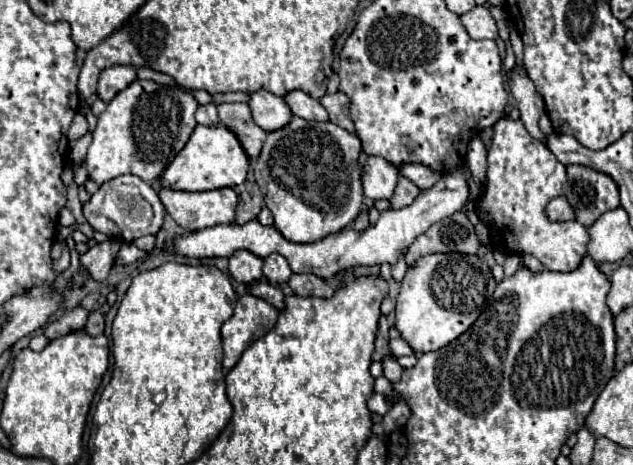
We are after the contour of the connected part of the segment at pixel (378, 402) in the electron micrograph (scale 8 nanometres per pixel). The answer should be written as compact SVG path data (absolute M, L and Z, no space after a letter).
M374 394L374 396L370 396L370 400L368 400L368 408L370 408L372 412L384 416L384 414L392 408L392 404L390 404L390 400L388 400L386 396L382 396L382 394Z

